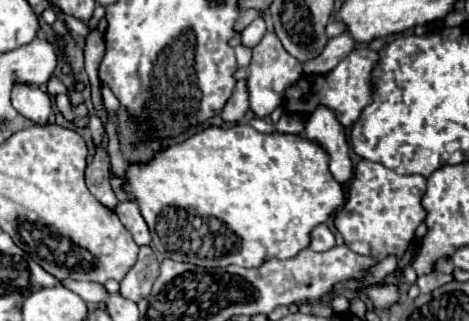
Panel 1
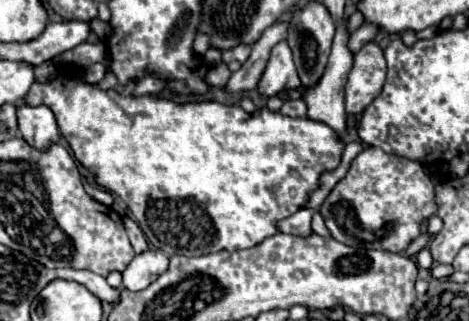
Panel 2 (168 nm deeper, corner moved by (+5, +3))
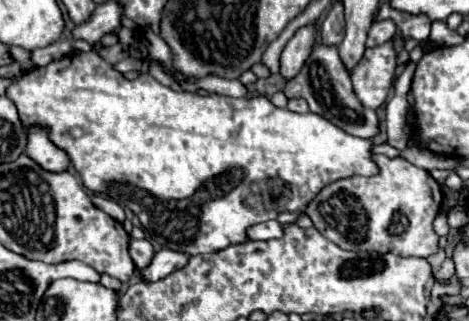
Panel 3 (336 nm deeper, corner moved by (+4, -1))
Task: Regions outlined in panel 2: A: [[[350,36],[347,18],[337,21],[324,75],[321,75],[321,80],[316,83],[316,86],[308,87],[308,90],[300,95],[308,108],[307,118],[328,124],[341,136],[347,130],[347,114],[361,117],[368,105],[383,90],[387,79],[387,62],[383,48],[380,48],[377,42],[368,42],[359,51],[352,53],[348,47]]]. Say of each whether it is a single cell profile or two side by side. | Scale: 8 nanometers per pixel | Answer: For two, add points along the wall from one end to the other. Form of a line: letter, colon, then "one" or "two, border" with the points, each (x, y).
A: two, border (354, 53), (351, 68), (344, 82), (344, 108), (347, 113)

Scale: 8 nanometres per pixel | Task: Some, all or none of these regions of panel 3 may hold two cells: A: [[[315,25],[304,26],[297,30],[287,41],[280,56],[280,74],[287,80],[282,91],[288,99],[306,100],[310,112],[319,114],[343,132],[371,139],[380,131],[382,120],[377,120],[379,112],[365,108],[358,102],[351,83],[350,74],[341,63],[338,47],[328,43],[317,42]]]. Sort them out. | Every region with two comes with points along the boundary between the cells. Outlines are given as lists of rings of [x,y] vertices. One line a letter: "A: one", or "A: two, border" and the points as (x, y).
A: two, border (315, 40), (300, 69), (287, 81)

